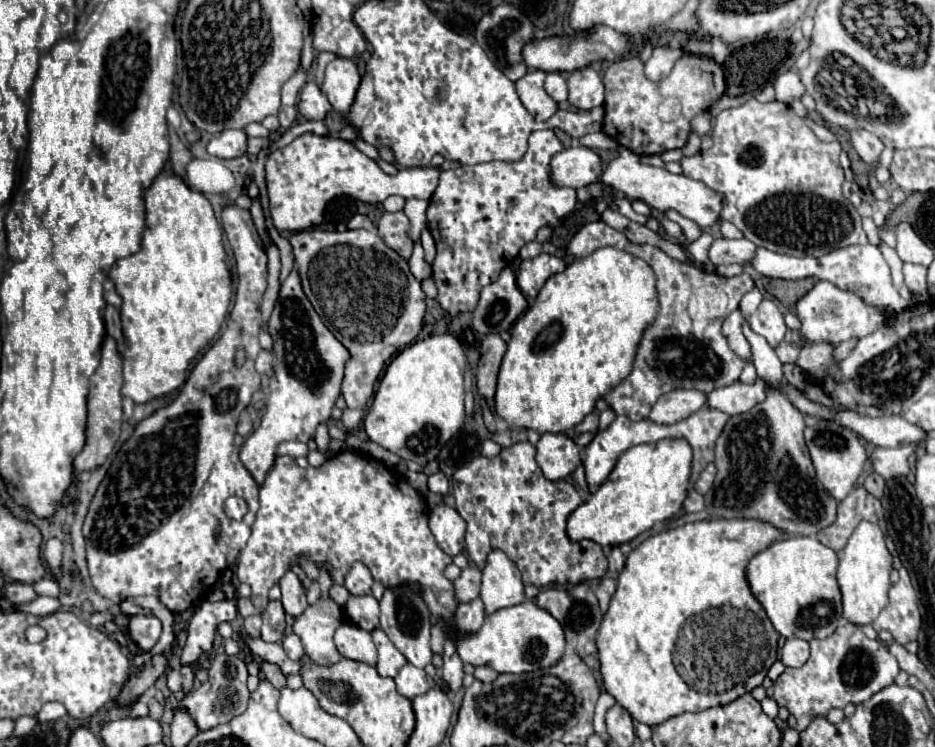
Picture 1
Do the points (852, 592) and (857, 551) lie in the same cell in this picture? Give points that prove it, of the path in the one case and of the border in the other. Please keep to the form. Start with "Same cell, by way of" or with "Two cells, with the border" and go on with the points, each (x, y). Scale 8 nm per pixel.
Same cell, by way of (850, 591), (857, 568)

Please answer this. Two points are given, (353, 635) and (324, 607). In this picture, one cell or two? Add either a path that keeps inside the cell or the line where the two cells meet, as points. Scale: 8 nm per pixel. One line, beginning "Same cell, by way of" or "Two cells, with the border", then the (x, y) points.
Two cells, with the border (342, 624), (337, 628), (337, 631), (334, 633), (334, 643), (337, 647), (337, 650), (339, 651), (339, 654), (341, 654), (342, 657)

